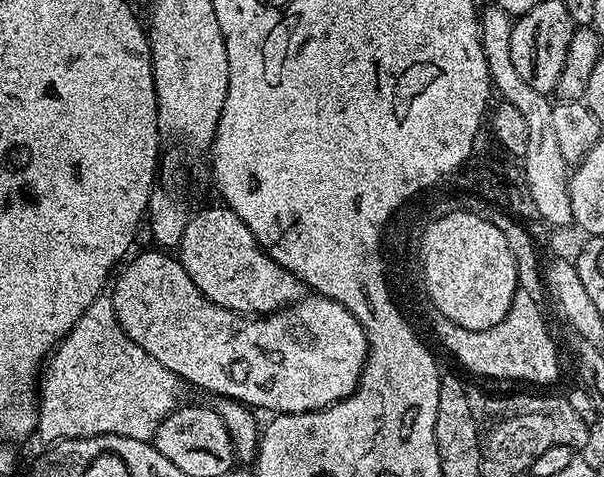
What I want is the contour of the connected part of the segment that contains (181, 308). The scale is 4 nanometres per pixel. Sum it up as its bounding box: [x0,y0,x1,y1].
[111,248,367,414]

